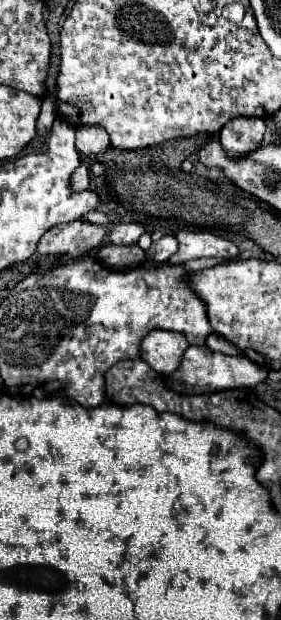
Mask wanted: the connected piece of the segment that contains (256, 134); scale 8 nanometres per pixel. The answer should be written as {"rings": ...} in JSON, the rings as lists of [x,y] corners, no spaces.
{"rings":[[[235,117],[219,133],[219,141],[229,157],[241,157],[253,151],[265,135],[265,119]]]}

